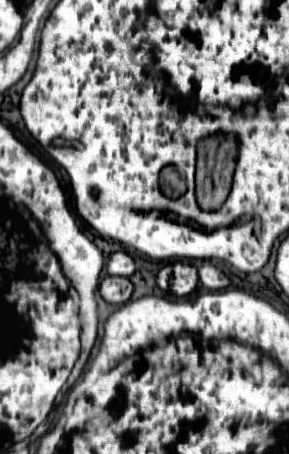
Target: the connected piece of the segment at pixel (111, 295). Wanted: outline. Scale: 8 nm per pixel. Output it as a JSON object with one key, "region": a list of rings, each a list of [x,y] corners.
{"region":[[[106,276],[102,282],[100,282],[100,296],[110,302],[110,304],[124,304],[130,300],[132,296],[132,282],[130,278],[120,278],[120,276]]]}

